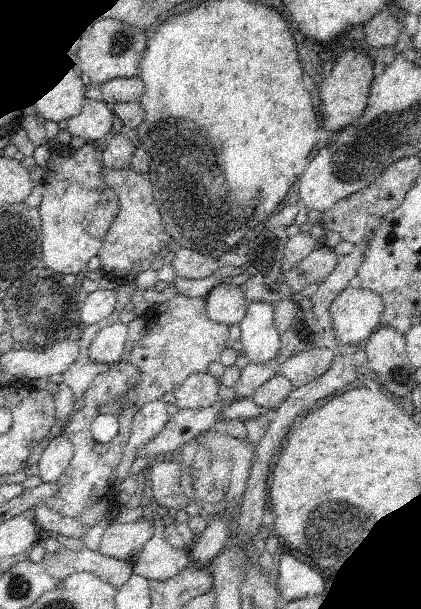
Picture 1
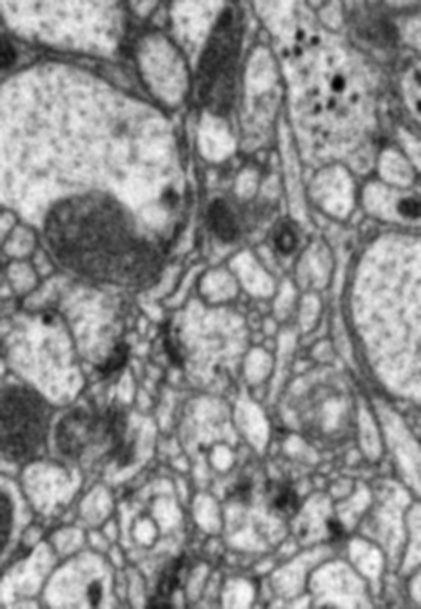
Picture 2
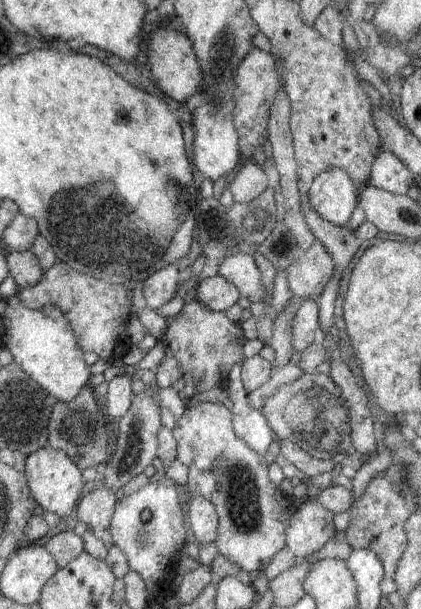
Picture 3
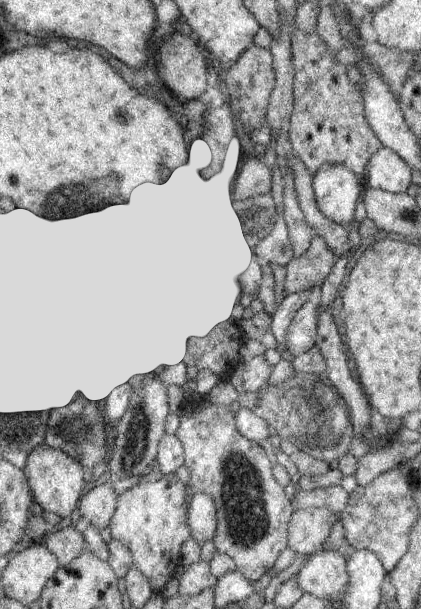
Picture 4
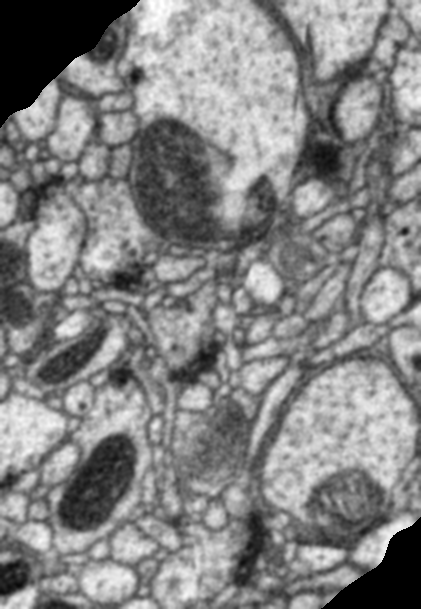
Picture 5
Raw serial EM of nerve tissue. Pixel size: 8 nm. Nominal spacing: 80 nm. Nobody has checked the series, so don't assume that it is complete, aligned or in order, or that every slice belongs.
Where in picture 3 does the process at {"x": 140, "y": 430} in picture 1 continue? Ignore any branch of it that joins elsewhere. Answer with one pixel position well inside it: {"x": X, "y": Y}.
{"x": 252, "y": 425}

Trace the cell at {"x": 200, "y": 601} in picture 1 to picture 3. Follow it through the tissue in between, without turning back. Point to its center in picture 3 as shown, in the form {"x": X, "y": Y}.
{"x": 414, "y": 566}

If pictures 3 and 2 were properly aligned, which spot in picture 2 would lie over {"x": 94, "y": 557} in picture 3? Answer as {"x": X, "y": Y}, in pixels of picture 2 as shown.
{"x": 97, "y": 549}

